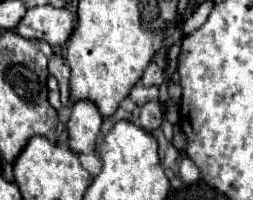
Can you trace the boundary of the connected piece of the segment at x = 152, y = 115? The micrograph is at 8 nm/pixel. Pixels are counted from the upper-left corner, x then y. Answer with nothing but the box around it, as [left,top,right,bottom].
[140,101,162,131]

